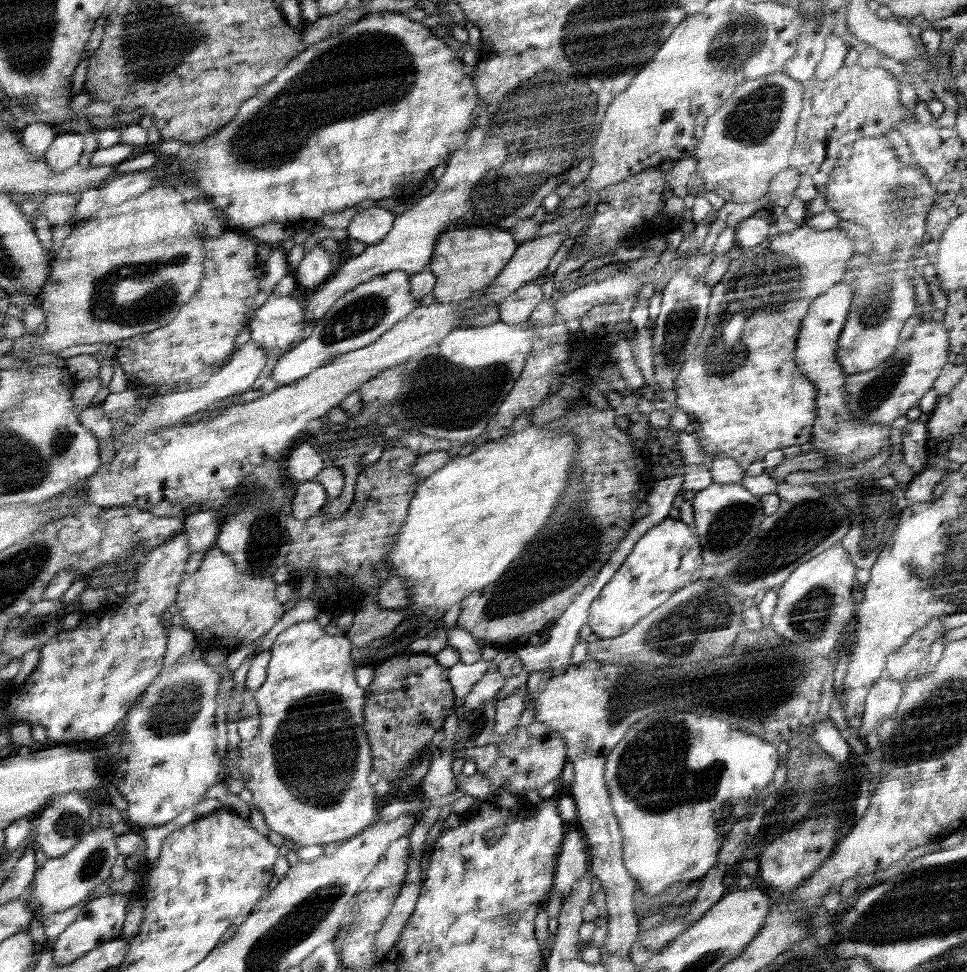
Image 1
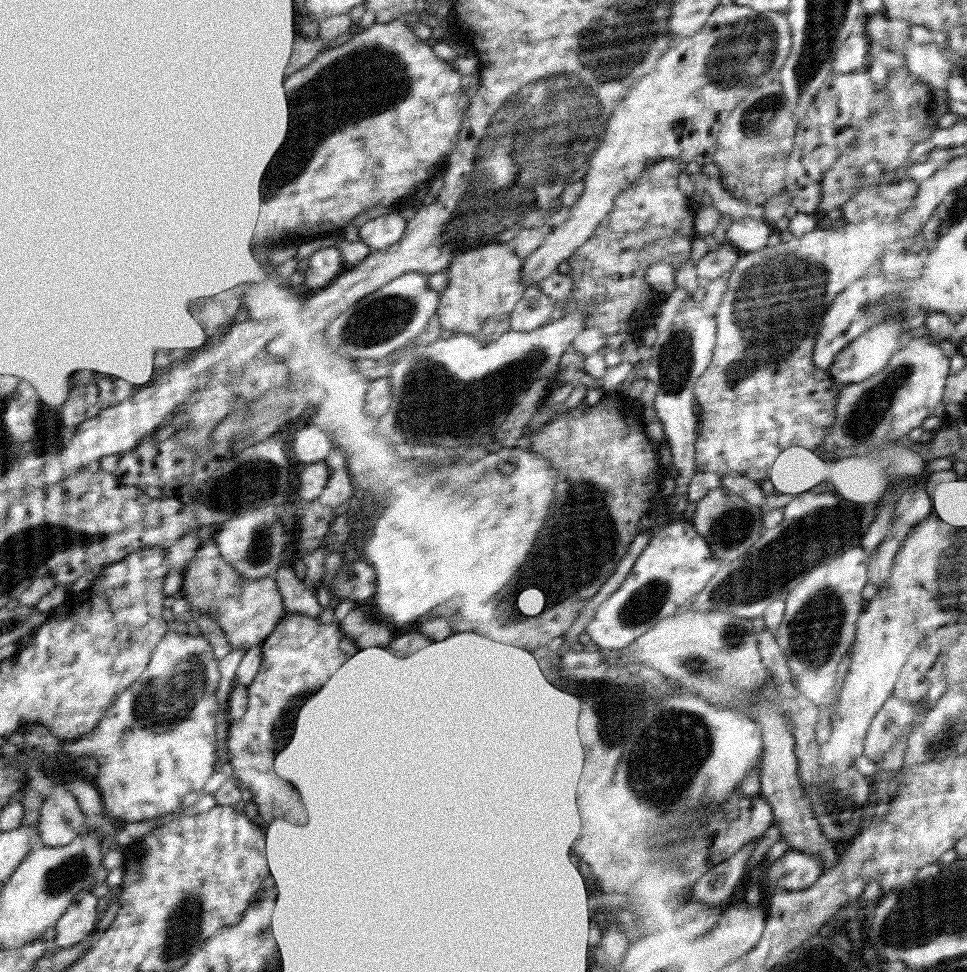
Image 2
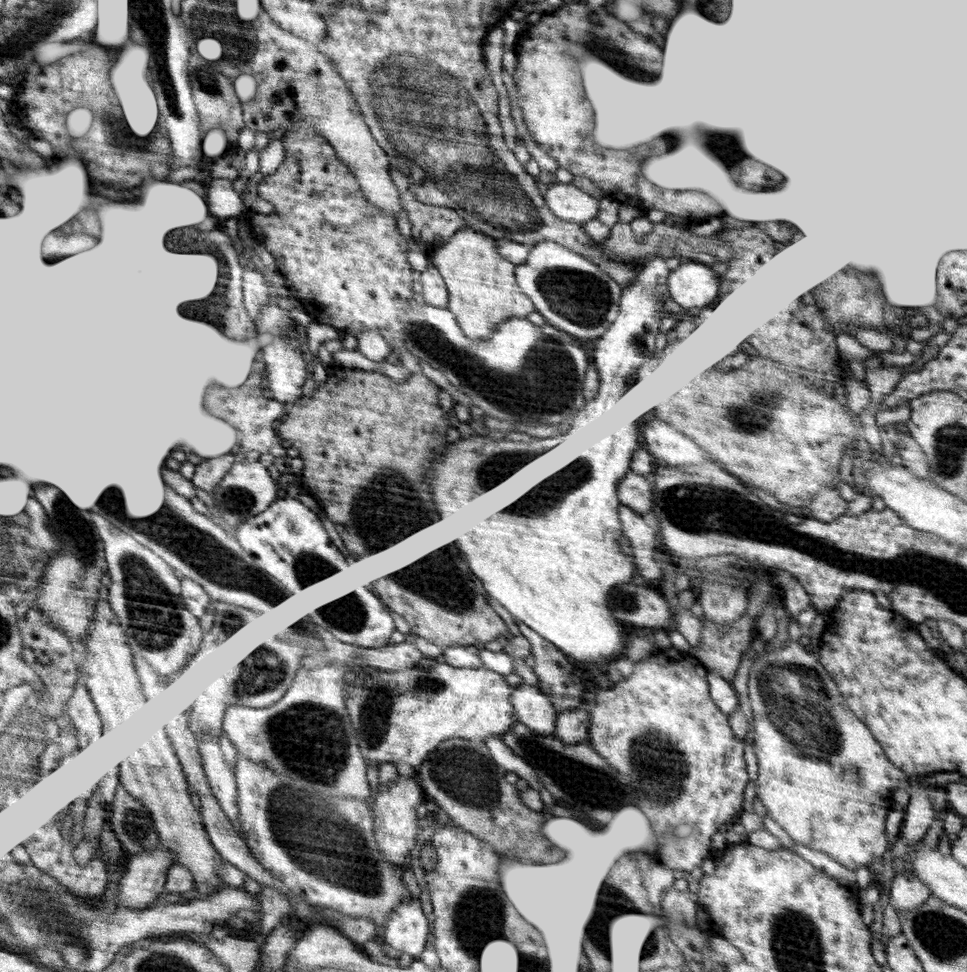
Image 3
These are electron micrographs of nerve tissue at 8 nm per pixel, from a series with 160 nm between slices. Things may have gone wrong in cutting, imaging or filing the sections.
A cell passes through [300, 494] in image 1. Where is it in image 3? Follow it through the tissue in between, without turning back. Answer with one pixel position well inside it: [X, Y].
[635, 491]

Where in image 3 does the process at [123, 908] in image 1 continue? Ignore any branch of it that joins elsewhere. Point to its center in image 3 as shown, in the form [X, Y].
[902, 960]

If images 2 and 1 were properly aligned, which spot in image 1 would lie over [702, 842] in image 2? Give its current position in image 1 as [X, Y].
[696, 832]

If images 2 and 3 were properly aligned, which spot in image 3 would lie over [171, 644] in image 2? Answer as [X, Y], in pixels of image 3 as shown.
[803, 674]

